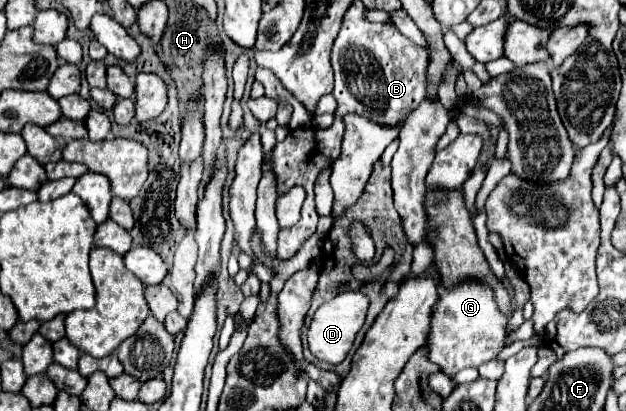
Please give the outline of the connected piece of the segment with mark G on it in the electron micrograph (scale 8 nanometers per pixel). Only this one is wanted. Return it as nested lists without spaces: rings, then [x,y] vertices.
[[[464,279],[452,287],[438,285],[438,301],[430,317],[430,331],[424,343],[428,359],[448,377],[456,375],[464,367],[480,367],[494,359],[504,347],[506,325],[510,319],[498,309],[492,287],[480,279]]]

